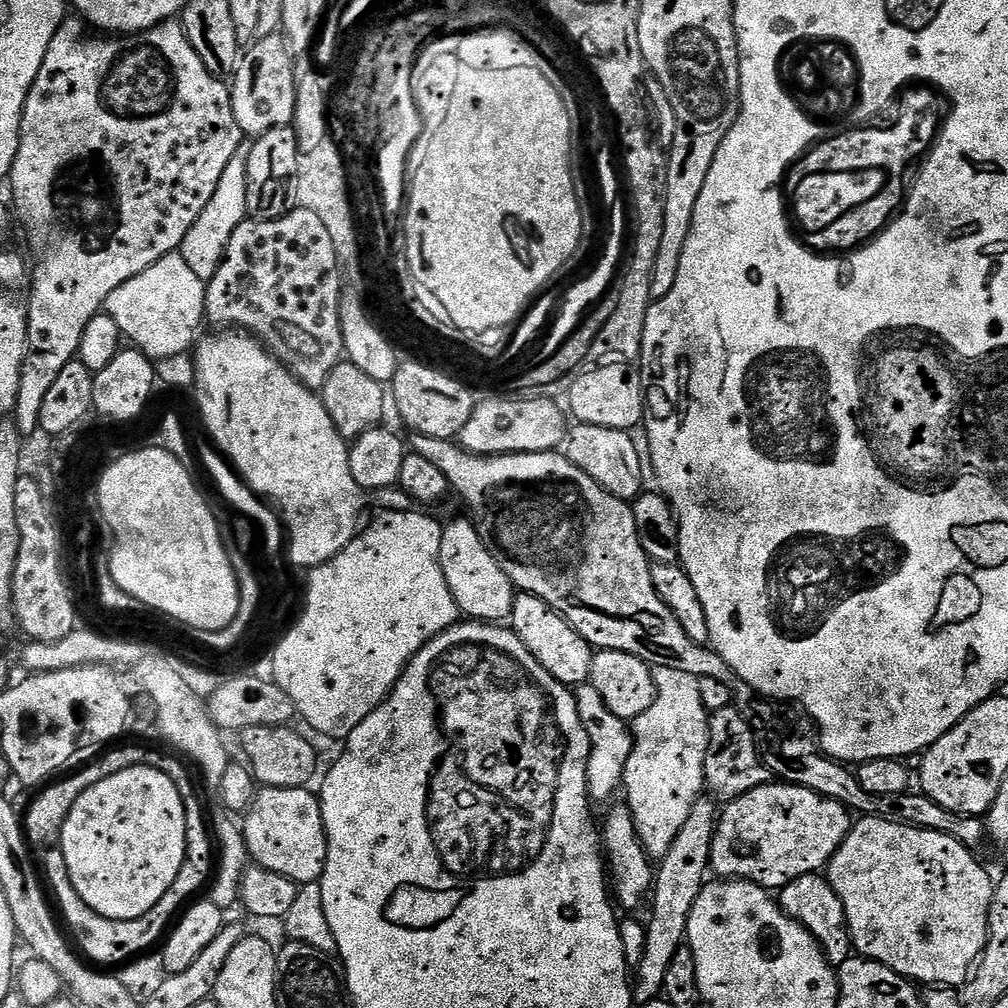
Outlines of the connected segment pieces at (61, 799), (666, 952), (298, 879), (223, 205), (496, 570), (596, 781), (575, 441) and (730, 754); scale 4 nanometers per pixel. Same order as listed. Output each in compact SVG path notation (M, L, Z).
M120 746L109 747L107 751L105 751L109 751L105 756L98 757L93 764L86 765L81 772L76 772L73 776L66 777L65 780L57 779L55 782L52 782L57 782L57 784L49 783L47 787L43 789L45 792L29 806L28 813L25 814L24 812L22 816L23 833L28 844L36 850L37 848L40 848L39 850L47 850L53 847L53 845L59 841L60 831L66 822L66 818L70 814L70 810L74 806L74 802L78 802L78 798L86 789L90 786L94 786L98 782L102 782L102 778L110 778L110 774L118 774L122 770L133 768L134 766L146 766L147 768L162 770L162 774L166 774L175 784L183 786L182 795L184 798L184 809L188 812L186 858L184 860L188 864L188 868L214 868L214 840L210 835L210 828L202 824L200 812L198 810L198 800L195 796L196 788L192 784L186 784L188 772L184 769L185 761L181 759L179 755L171 754L172 756L168 757L166 753L155 752L152 748L116 747Z
M702 798L694 802L690 818L674 838L674 846L658 861L658 871L654 876L654 887L650 893L652 917L646 920L647 932L645 953L641 964L634 968L634 1000L637 1005L647 1006L664 991L666 970L670 967L670 958L678 954L688 935L690 910L704 889L706 877L712 863L712 839L716 833L718 804L715 799Z
M261 787L242 820L244 841L253 865L282 874L297 886L317 883L328 857L328 835L315 791Z
M245 138L238 146L238 150L234 150L234 158L230 158L226 170L222 170L222 178L218 178L218 190L214 190L214 198L206 202L206 210L198 214L198 222L194 222L190 234L186 234L186 238L179 246L179 254L186 258L190 270L194 270L194 274L198 274L198 278L204 281L218 274L218 266L222 262L226 246L230 246L230 238L234 238L234 230L238 230L242 221L249 219L246 186L251 149L252 140Z
M452 520L443 525L444 533L440 539L442 574L465 617L481 622L507 621L517 598L512 579L496 561L491 547L480 537L479 527L468 520Z
M589 682L581 684L575 689L576 705L578 714L582 718L582 726L586 726L586 734L590 734L590 762L586 770L588 779L588 794L593 801L608 800L611 801L615 792L621 791L624 782L624 771L626 762L632 753L632 730L629 721L618 718L602 702L602 694L594 690L594 686Z
M573 423L566 432L566 455L570 462L574 462L574 466L578 466L578 470L590 474L590 478L594 478L594 482L598 482L602 490L614 494L614 498L631 502L645 491L646 464L642 453L634 446L631 432Z
M729 706L711 713L708 717L710 726L710 746L706 750L706 770L704 782L707 791L717 801L737 800L742 794L773 779L772 771L764 764L764 757L758 747L758 738L752 733L748 720L736 709Z

